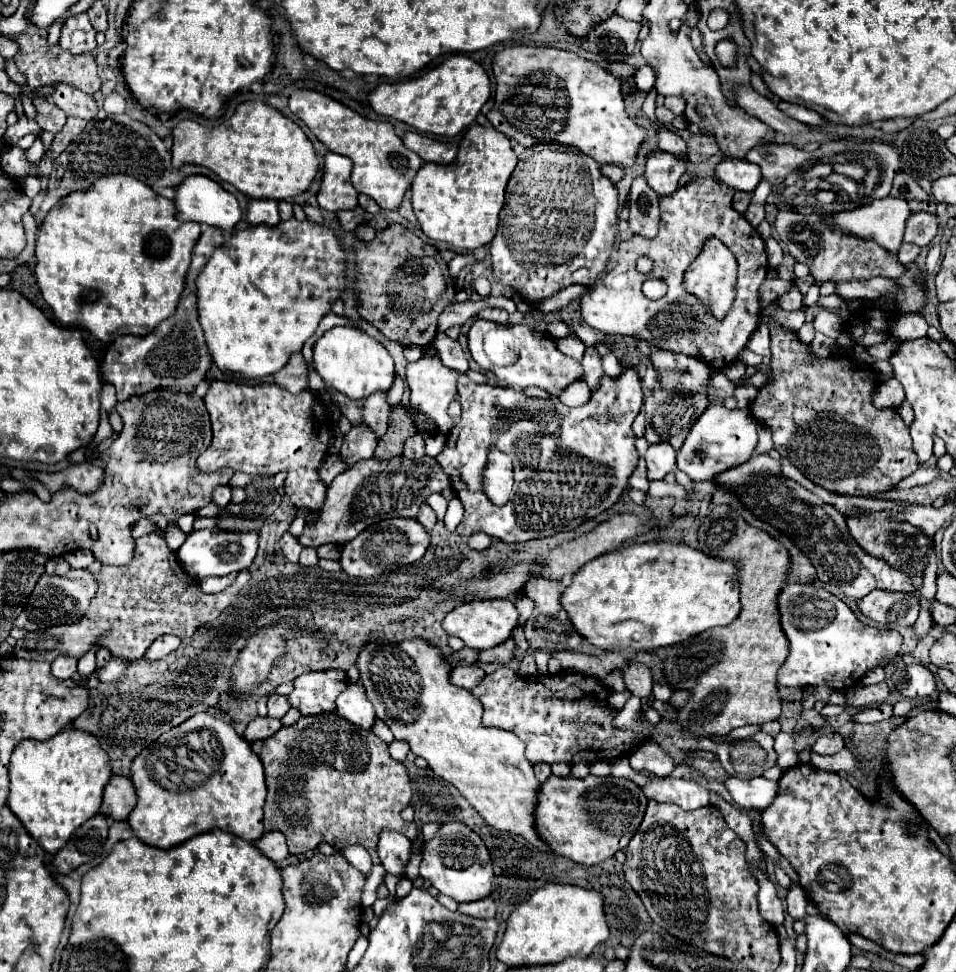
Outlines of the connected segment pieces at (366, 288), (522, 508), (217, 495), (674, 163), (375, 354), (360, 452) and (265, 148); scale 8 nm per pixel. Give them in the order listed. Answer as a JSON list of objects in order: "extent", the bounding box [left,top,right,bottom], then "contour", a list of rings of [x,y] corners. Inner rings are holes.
[{"extent":[355,223,455,347],"contour":[[[393,223],[381,231],[377,231],[375,239],[365,243],[355,243],[357,253],[357,297],[359,297],[359,313],[363,319],[377,325],[385,337],[401,343],[401,345],[419,345],[427,347],[437,335],[437,317],[455,301],[455,285],[449,275],[445,259],[439,251],[421,241],[415,233],[405,229],[399,223]]]},{"extent":[437,363,643,543],"contour":[[[621,363],[623,373],[619,377],[601,377],[599,389],[591,391],[589,403],[579,407],[565,407],[557,403],[549,411],[549,399],[531,399],[523,391],[513,387],[497,385],[477,385],[469,381],[467,375],[459,377],[459,401],[461,401],[461,421],[451,429],[447,445],[437,455],[437,461],[451,477],[451,487],[465,507],[465,515],[457,525],[457,533],[467,537],[475,531],[483,531],[507,543],[529,541],[537,537],[551,537],[555,533],[567,533],[583,525],[585,521],[611,509],[619,497],[629,487],[629,477],[637,467],[639,455],[635,449],[635,433],[631,429],[643,405],[643,389],[639,373],[633,365]],[[491,447],[501,449],[513,459],[515,483],[511,491],[511,501],[505,505],[495,505],[483,491],[483,473],[487,465],[487,455]]]},{"extent":[213,485,231,507],"contour":[[[229,485],[217,487],[215,493],[213,493],[213,501],[215,501],[217,505],[221,505],[221,507],[225,507],[227,503],[231,503],[231,487],[229,487]]]},{"extent":[645,149,687,195],"contour":[[[655,149],[647,153],[645,163],[645,179],[659,195],[671,195],[675,187],[679,187],[679,177],[685,173],[687,161],[667,153],[663,149]]]},{"extent":[313,327,395,399],"contour":[[[333,327],[313,345],[313,367],[331,389],[351,399],[365,399],[375,391],[387,391],[395,379],[395,363],[383,343],[353,327]]]},{"extent":[339,423,379,467],"contour":[[[359,423],[359,425],[355,425],[355,429],[351,429],[343,437],[343,445],[341,445],[339,453],[351,467],[353,463],[357,463],[361,459],[373,457],[377,443],[379,443],[379,437],[375,437],[375,431],[371,431],[371,427],[367,427],[365,423]]]},{"extent":[171,103,319,201],"contour":[[[241,103],[228,120],[214,128],[204,127],[191,119],[182,120],[173,129],[171,155],[173,155],[173,167],[181,167],[183,163],[203,165],[211,169],[213,173],[217,173],[223,181],[231,183],[235,189],[245,193],[247,197],[255,197],[255,199],[267,197],[275,201],[295,199],[299,193],[303,193],[311,185],[319,169],[313,143],[307,139],[303,129],[267,103],[255,103],[255,105]]]}]

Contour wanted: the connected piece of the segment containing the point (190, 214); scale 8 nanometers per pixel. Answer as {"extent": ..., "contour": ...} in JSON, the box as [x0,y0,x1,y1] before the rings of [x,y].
{"extent":[175,175,241,229],"contour":[[[189,175],[175,187],[175,217],[179,221],[197,221],[217,229],[233,229],[235,223],[241,219],[241,209],[237,199],[225,191],[217,181],[209,179],[207,175]]]}

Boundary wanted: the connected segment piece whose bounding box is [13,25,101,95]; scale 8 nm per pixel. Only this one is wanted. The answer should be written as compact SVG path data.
M29 25L25 33L13 37L21 47L21 53L15 55L15 65L19 67L21 73L25 73L27 85L31 89L37 89L43 85L71 83L89 95L99 91L101 83L99 83L99 75L97 75L95 57L93 55L71 55L69 51L63 51L59 45L47 45L45 37L47 37L47 31L39 31L33 25Z

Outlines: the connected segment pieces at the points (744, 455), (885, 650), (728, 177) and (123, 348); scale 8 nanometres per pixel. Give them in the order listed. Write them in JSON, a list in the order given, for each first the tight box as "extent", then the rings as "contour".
[{"extent":[677,405,757,481],"contour":[[[709,405],[707,411],[691,427],[683,447],[677,451],[677,467],[691,479],[703,481],[745,463],[757,445],[757,419],[749,409],[727,409],[723,405]]]},{"extent":[777,583,903,691],"contour":[[[787,583],[779,595],[779,613],[783,631],[791,643],[791,655],[783,663],[777,675],[779,687],[817,687],[827,685],[837,691],[845,691],[859,683],[859,679],[881,665],[887,665],[895,655],[901,653],[903,637],[895,629],[877,629],[871,625],[863,625],[857,615],[835,595],[825,589],[817,589],[813,585],[797,585]]]},{"extent":[715,159,761,193],"contour":[[[723,159],[715,165],[715,179],[727,183],[737,191],[751,193],[761,181],[761,171],[757,165],[741,159]]]},{"extent":[101,291,213,401],"contour":[[[195,291],[183,297],[175,315],[165,319],[153,333],[145,337],[121,335],[109,345],[101,371],[105,381],[115,385],[119,401],[125,401],[131,395],[145,395],[153,389],[175,389],[191,393],[195,391],[197,383],[205,379],[213,363],[203,339],[203,329],[199,327],[197,299],[191,295],[195,295]]]}]

